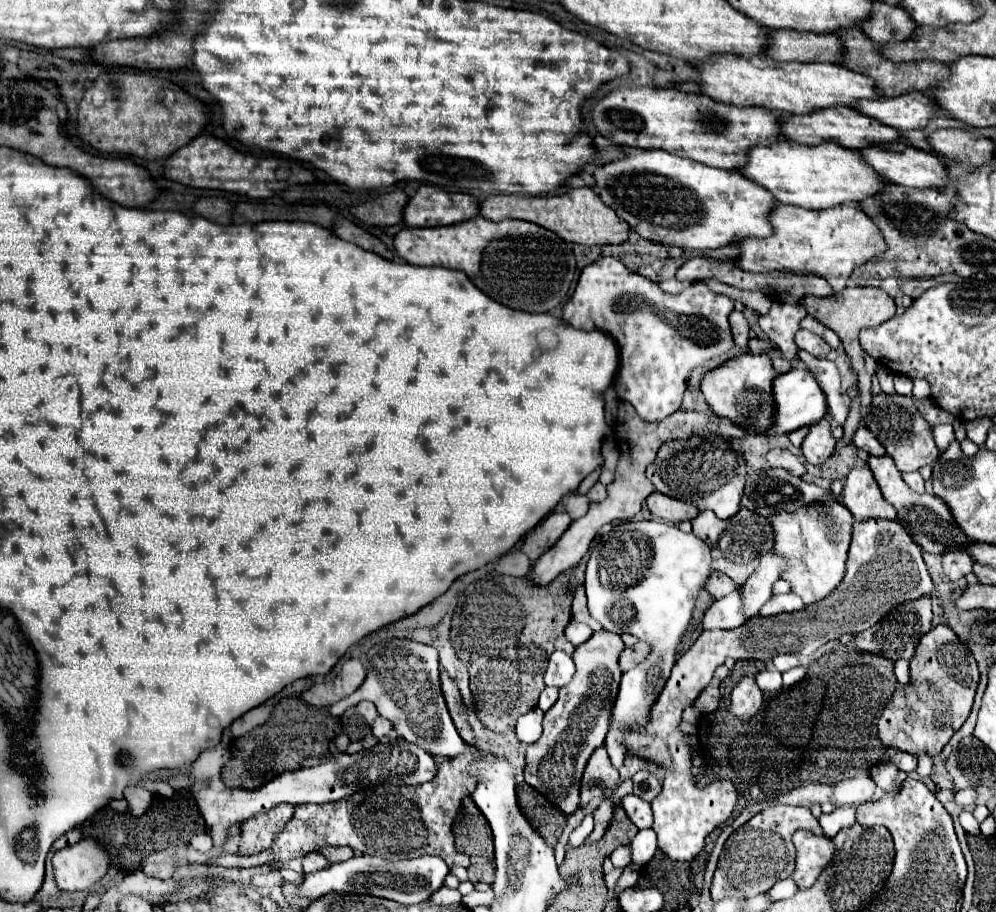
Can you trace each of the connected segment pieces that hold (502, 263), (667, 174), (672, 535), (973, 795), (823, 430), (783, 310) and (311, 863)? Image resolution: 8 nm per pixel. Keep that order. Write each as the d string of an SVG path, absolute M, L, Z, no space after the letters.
M477 215L449 227L405 227L395 235L393 245L399 257L407 263L463 271L491 299L505 307L529 313L547 313L563 303L575 277L575 255L571 243L529 221L505 219L495 223Z
M629 149L623 155L625 157L595 169L595 193L605 205L609 205L617 213L617 217L629 223L629 227L637 231L643 239L691 251L717 249L729 243L737 243L743 237L771 235L767 213L775 205L775 199L767 189L747 181L741 173L707 167L661 149Z
M627 521L615 525L593 547L585 591L589 613L613 633L631 633L651 645L649 661L623 673L619 695L611 713L611 729L605 739L615 769L623 767L623 733L627 727L639 729L649 721L649 711L675 665L677 645L683 641L693 619L699 593L705 589L707 575L713 573L711 549L693 533L683 533L677 525L661 521Z
M973 787L958 790L955 793L955 801L959 805L967 805L967 808L972 807L975 804L976 799L977 799L977 792Z
M827 419L811 425L801 449L803 449L803 455L807 459L807 463L811 465L821 465L825 463L833 451L835 451L835 437L831 433L831 425Z
M773 303L769 313L759 317L759 325L765 331L765 335L779 345L783 355L793 361L795 343L793 335L799 329L801 319L807 315L807 311L801 307L801 303Z
M309 853L309 855L305 855L305 859L303 859L303 871L305 871L305 873L325 869L327 865L329 865L329 861L327 861L321 853Z

